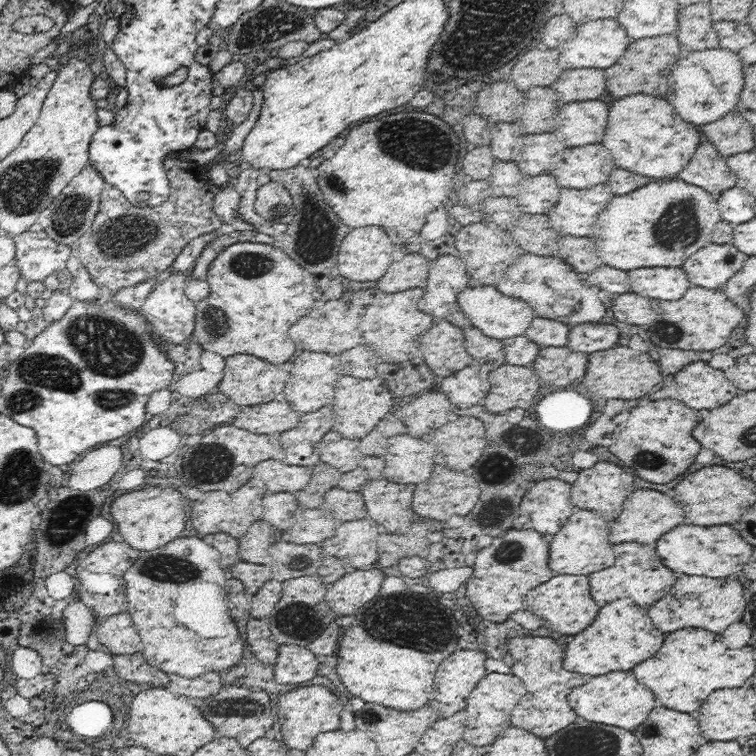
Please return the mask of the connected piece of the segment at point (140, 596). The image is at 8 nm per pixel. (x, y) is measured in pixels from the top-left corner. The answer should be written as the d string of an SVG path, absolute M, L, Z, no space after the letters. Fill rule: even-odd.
M199 536L176 538L154 552L140 552L136 564L124 572L127 612L132 616L134 626L142 638L142 654L152 668L193 679L207 672L226 670L240 662L244 654L244 640L240 638L224 602L226 570L218 550Z

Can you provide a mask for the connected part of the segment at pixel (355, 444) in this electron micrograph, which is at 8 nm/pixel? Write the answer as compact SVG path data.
M328 432L317 445L320 462L330 464L341 473L355 469L365 457L359 449L359 439L346 438L338 432Z

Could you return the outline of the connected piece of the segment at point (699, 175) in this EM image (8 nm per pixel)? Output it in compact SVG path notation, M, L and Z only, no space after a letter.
M702 144L690 164L676 176L715 196L735 186L737 176L713 144Z

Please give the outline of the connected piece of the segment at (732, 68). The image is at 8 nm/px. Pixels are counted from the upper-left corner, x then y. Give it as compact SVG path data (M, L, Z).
M722 48L690 52L686 58L680 58L676 62L668 76L668 82L672 88L672 92L666 96L668 102L686 122L698 126L724 118L724 114L738 104L744 84L744 68L734 52Z

